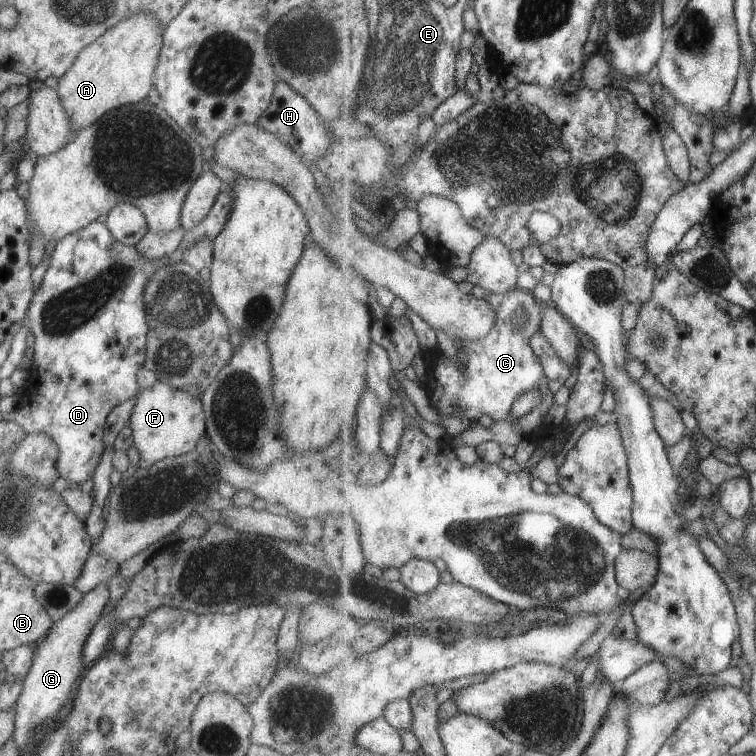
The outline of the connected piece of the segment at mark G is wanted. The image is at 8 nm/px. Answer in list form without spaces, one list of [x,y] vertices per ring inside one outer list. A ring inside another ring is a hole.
[[[103,581],[93,585],[77,604],[57,619],[44,635],[44,639],[34,645],[32,661],[23,678],[22,687],[17,697],[14,716],[14,731],[11,738],[18,750],[29,748],[31,730],[41,722],[53,722],[59,715],[63,704],[74,697],[75,680],[82,666],[82,648],[93,625],[100,619],[103,606],[108,603],[108,584]]]

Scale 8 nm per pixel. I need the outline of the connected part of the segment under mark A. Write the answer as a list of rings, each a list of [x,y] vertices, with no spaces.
[[[137,13],[120,20],[77,53],[71,66],[56,80],[55,87],[61,106],[70,119],[72,135],[89,126],[108,110],[147,98],[149,90],[154,86],[154,70],[158,61],[158,52],[162,47],[162,34],[162,25],[158,24],[155,17]]]

